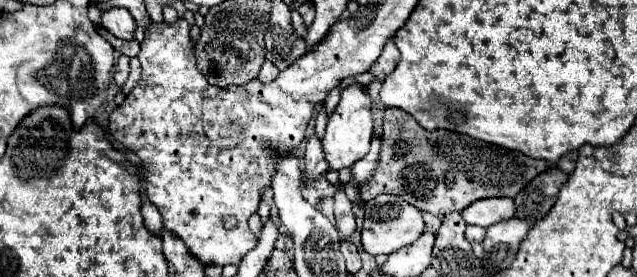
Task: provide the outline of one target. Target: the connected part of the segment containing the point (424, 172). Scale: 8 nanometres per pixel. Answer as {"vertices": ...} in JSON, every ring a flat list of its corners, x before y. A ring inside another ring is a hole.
{"vertices":[[386,109,384,115,384,137,380,159,370,181,364,183,364,201,376,195,404,195,414,207,428,211,436,217,444,217,452,211,462,211,470,203,488,197,516,197,536,175,550,167,548,161,532,159,520,151,502,149,468,135,452,131,424,131,416,119,402,109],[396,141,404,141,408,153,396,157]]}

